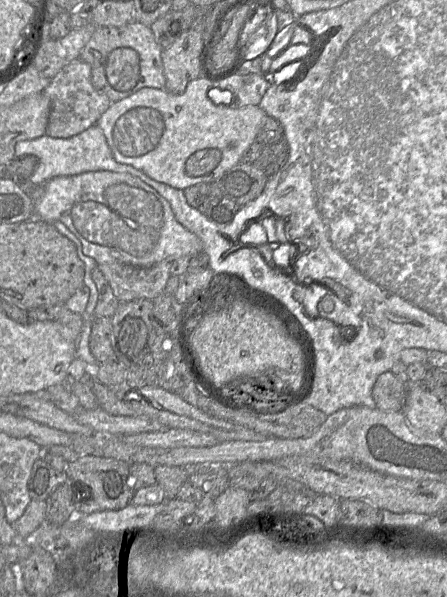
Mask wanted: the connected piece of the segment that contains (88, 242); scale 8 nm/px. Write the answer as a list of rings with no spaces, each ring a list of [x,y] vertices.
[[[92,171],[73,176],[61,176],[46,182],[41,188],[36,188],[35,218],[46,222],[60,221],[79,239],[83,253],[93,258],[98,265],[105,263],[121,263],[135,267],[152,267],[160,262],[172,262],[183,256],[193,256],[202,252],[201,240],[192,232],[183,227],[175,218],[170,204],[151,186],[144,183],[139,178],[128,173],[118,173],[112,171]]]

